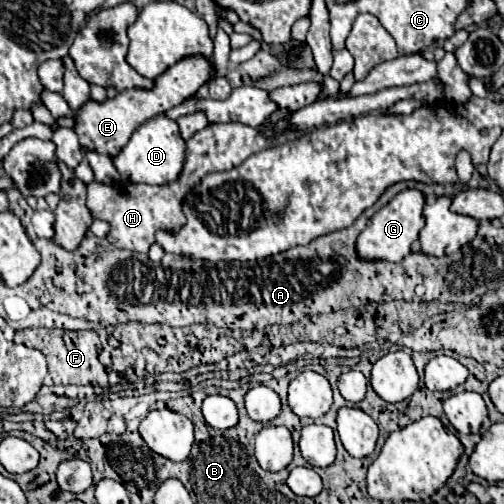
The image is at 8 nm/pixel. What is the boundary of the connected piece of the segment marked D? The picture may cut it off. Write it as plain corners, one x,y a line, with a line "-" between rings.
157,115
145,121
129,139
129,143
121,149
121,153
113,159
117,171
121,173
121,181
131,183
147,183
147,185
165,185
173,183
177,175
181,175
181,167
185,163
185,141
181,139
179,127
175,121
165,115

